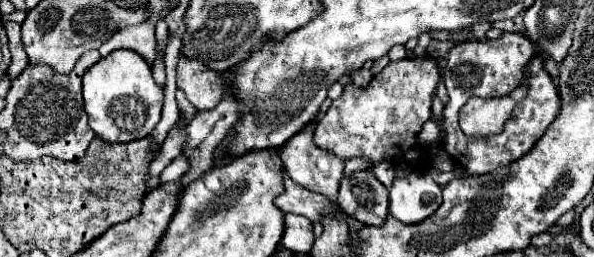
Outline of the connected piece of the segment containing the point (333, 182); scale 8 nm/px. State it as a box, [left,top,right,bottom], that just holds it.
[277,124,345,208]

